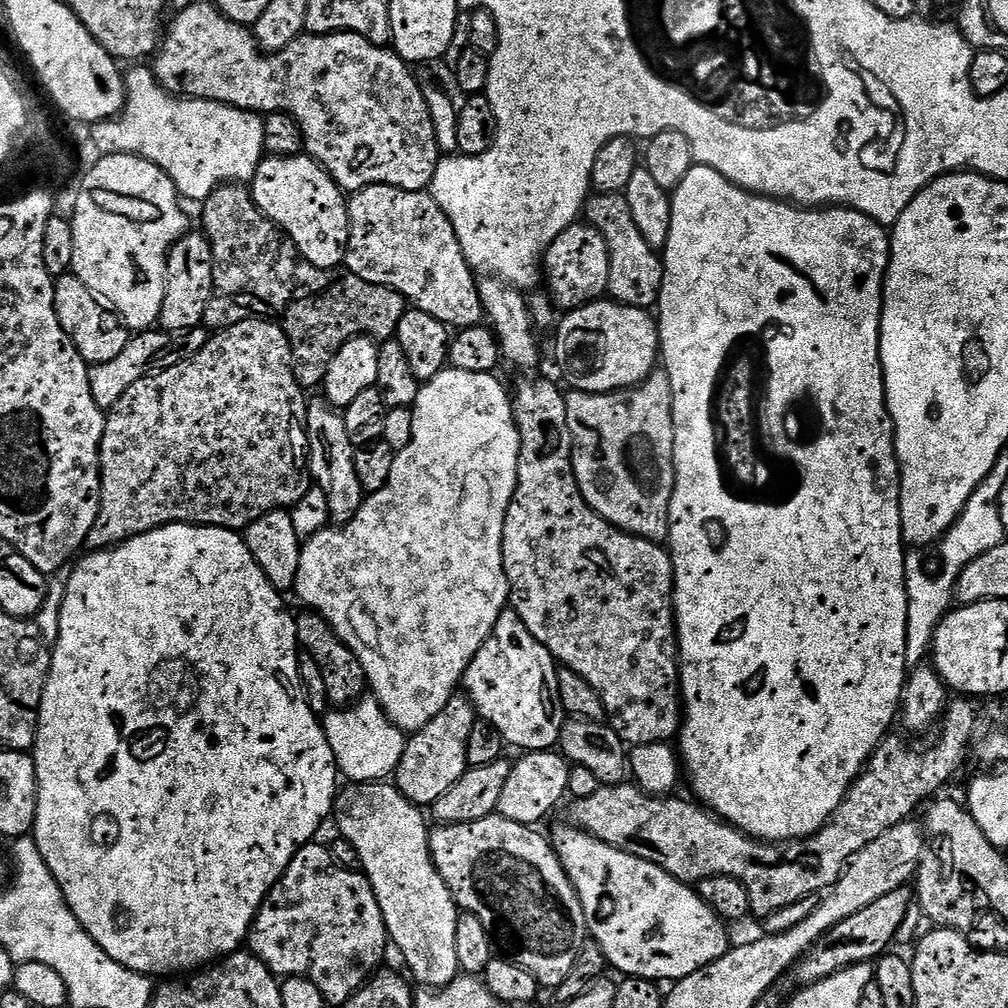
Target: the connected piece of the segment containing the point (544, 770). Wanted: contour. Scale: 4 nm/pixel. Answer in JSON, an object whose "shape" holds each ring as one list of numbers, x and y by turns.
{"shape":[[549,750,546,752,526,752,519,757,520,761,512,764,510,778,506,778,506,786,502,789,502,795,498,797,496,812,501,816,510,818,510,822,539,825,539,820,544,820,563,800,568,796,568,783,570,782,570,765,559,751]]}

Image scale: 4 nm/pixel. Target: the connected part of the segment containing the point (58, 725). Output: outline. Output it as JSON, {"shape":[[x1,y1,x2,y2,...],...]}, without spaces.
{"shape":[[167,524,158,530,150,530,141,536,135,536,114,548,92,550,89,556,66,577,65,601,62,602,60,633,51,649,52,665,48,671,48,681,42,694,40,703,40,723,36,726,36,742,34,745,34,759,36,762,36,827,34,839,38,850,42,850,42,858,46,858,46,866,50,866,50,874,58,882,65,902,70,906,74,918,88,931,90,938,114,958,122,966,143,976,157,978,172,978,177,974,191,974,213,962,219,962,233,952,241,951,247,941,248,931,252,929,254,918,267,898,268,892,280,881,286,866,298,854,300,848,313,843,316,831,324,824,324,819,333,815,333,807,338,795,338,769,336,759,330,750,330,742,324,733,324,725,318,719,317,713,310,710,308,696,304,692,304,684,300,680,300,658,296,642,296,616,288,613,284,605,285,597,262,574,262,566,254,562,254,554,246,546,243,535,230,528,207,528,205,524]]}

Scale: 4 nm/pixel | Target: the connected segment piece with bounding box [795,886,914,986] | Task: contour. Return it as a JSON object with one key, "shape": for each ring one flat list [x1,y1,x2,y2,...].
{"shape":[[905,886,898,890,890,890,878,902,870,902,858,914,850,914,838,926,824,935,809,951,807,956,799,961,795,969,796,976,801,985,816,984,819,980,830,978,836,972,849,968,851,964,866,964,875,961,889,951,888,943,891,945,896,939,896,932,903,925,909,911,914,908,914,892,911,887]]}

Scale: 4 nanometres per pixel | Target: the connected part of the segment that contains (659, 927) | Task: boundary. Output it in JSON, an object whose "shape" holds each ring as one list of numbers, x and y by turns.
{"shape":[[579,830,571,831,551,833,550,843,582,902,591,939,604,951,605,961,624,972,620,974,637,980,675,982,702,971,707,964,728,953,730,941,724,929,727,928,725,921,702,902,693,885,666,874,654,862,619,852,614,846]]}

